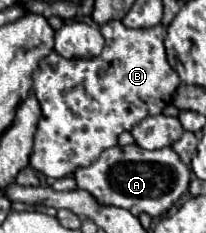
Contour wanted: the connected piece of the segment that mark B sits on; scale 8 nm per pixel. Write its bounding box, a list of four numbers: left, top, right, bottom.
[30,21,180,179]

